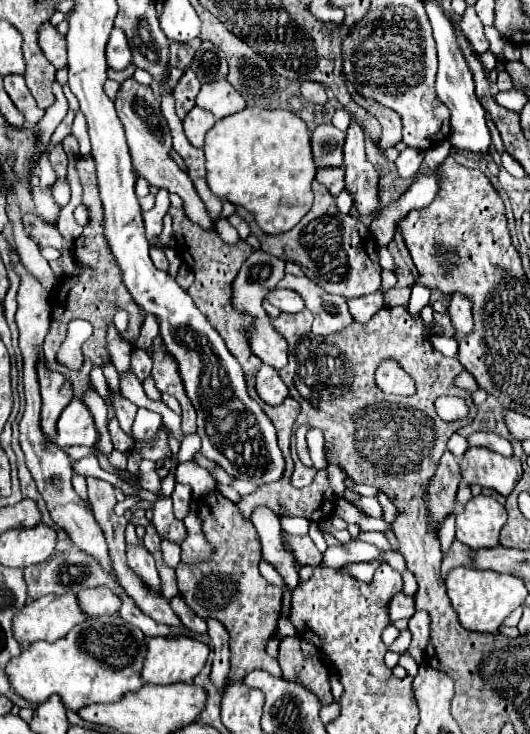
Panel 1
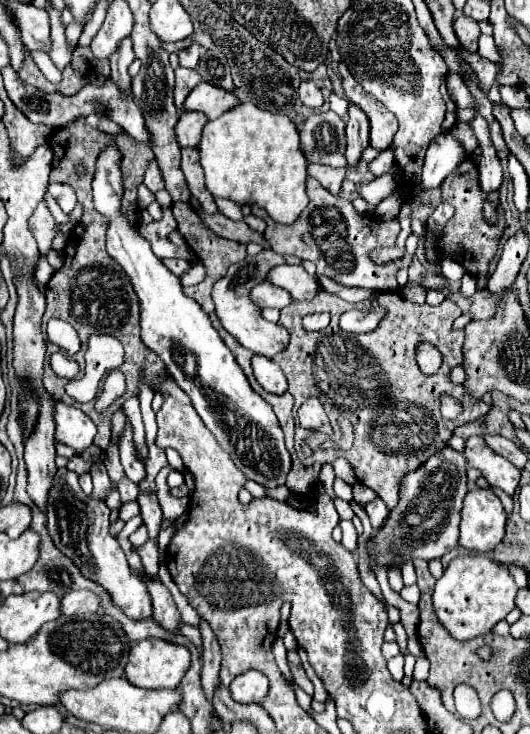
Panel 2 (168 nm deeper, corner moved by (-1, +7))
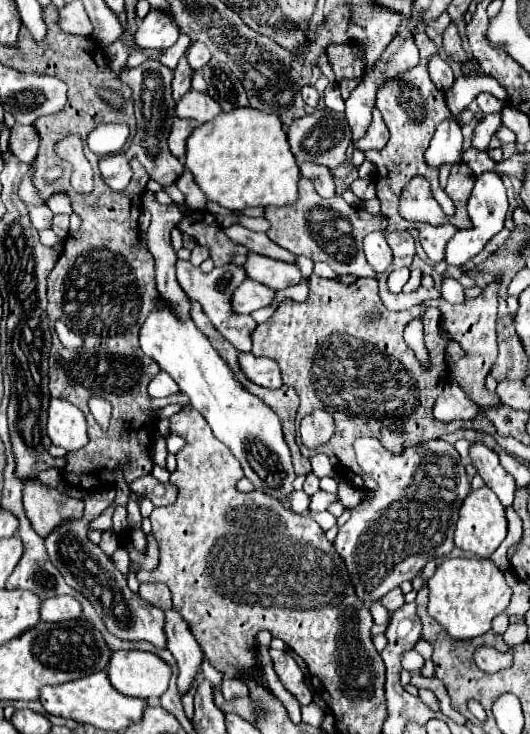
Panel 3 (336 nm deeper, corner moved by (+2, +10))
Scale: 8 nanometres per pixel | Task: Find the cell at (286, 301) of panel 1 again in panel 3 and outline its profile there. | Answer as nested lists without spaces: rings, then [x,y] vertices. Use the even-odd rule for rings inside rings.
[[[246,279],[232,295],[232,307],[236,313],[252,313],[274,301],[276,291],[268,289],[252,279]]]

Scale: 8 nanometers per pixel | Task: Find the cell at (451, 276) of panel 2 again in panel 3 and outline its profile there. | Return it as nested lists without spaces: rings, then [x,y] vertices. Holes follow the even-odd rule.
[[[484,171],[476,177],[476,185],[472,189],[472,195],[468,199],[468,215],[472,219],[472,229],[460,229],[446,245],[446,265],[452,267],[466,267],[484,247],[486,243],[500,233],[500,229],[504,227],[504,217],[508,211],[508,201],[506,201],[506,189],[500,181],[500,175],[494,171]]]

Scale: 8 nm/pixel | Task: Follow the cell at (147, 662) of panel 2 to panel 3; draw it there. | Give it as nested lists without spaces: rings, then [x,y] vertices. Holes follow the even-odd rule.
[[[114,651],[108,665],[110,683],[124,695],[152,699],[168,689],[170,665],[150,651]]]

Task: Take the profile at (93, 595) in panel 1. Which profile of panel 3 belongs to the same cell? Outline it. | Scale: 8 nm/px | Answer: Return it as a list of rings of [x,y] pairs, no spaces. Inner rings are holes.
[[[72,595],[52,597],[42,601],[40,619],[42,621],[64,621],[64,619],[78,619],[82,615],[82,605]]]

